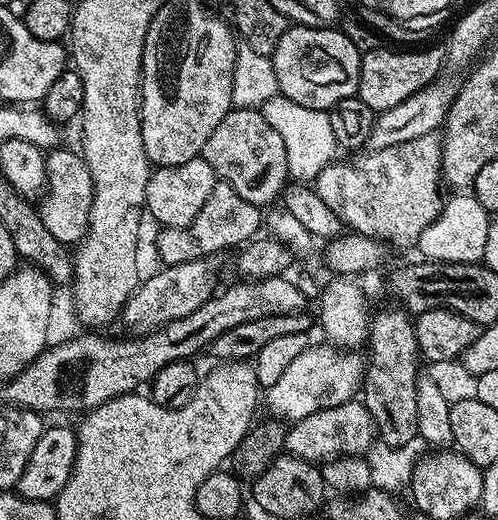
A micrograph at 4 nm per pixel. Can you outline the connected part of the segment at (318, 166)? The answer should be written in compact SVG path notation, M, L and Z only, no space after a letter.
M276 94L262 104L260 108L264 121L276 129L276 133L284 141L284 149L288 153L288 176L291 180L313 184L322 170L335 162L340 148L336 137L332 134L332 121L326 111L306 109L296 105L288 97Z

